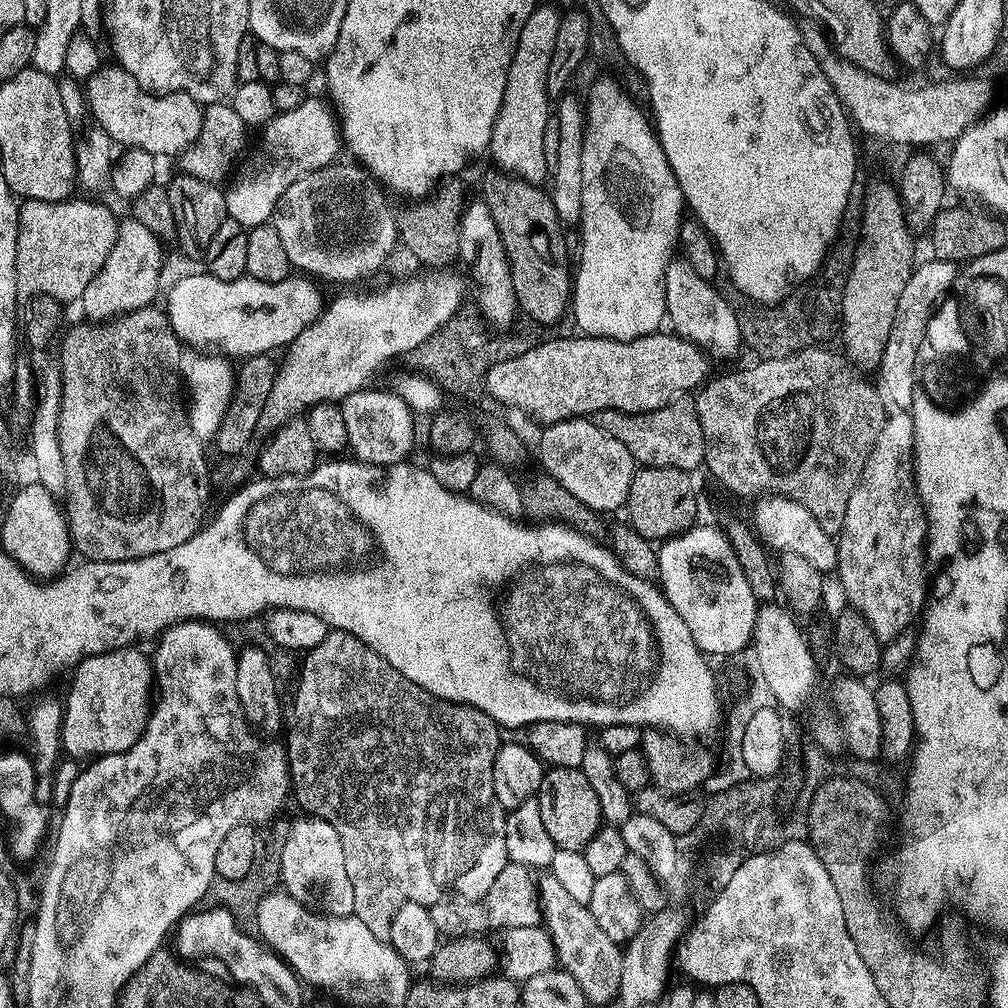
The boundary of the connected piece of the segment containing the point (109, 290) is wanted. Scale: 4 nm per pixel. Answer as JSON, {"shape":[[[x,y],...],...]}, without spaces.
{"shape":[[[121,219],[116,229],[116,241],[106,254],[106,262],[94,274],[90,286],[80,296],[79,307],[84,307],[84,312],[89,321],[104,322],[117,314],[131,312],[149,303],[152,291],[156,288],[156,279],[160,276],[160,263],[164,260],[162,241],[146,225],[138,219]]]}

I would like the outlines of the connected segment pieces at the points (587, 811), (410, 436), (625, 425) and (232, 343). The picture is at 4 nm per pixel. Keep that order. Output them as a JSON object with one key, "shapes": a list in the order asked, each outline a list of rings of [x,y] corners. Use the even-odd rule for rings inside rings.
{"shapes":[[[[549,767],[544,774],[538,793],[542,822],[546,822],[546,834],[554,838],[557,849],[583,852],[602,827],[598,794],[580,768]]],[[[365,386],[358,392],[351,392],[349,396],[345,396],[343,400],[339,401],[338,404],[340,413],[342,414],[342,422],[346,422],[346,438],[348,439],[347,451],[351,453],[357,460],[361,460],[363,464],[383,464],[385,466],[389,464],[402,464],[409,459],[408,456],[412,452],[412,443],[416,440],[416,424],[414,419],[414,413],[412,409],[406,406],[406,402],[397,394],[395,391],[392,392],[375,392],[372,386]]],[[[681,394],[649,412],[619,412],[608,408],[604,412],[597,412],[594,419],[599,428],[606,430],[606,434],[613,438],[618,438],[618,442],[622,442],[626,450],[630,450],[637,465],[646,468],[670,466],[696,470],[704,463],[703,436],[698,411],[691,395]]],[[[201,274],[201,276],[184,276],[172,289],[168,292],[168,304],[166,303],[166,311],[168,313],[168,320],[172,323],[172,329],[176,332],[176,335],[180,337],[181,341],[188,346],[200,346],[196,344],[217,344],[219,351],[221,353],[227,354],[229,357],[237,358],[249,358],[252,356],[259,356],[261,354],[271,353],[273,350],[271,348],[283,349],[285,346],[292,343],[294,338],[298,338],[298,334],[302,334],[302,330],[306,330],[310,325],[317,320],[320,313],[324,311],[326,307],[326,299],[320,293],[320,288],[315,279],[309,278],[304,274],[290,274],[282,282],[277,284],[267,284],[261,280],[253,280],[251,276],[245,274],[240,277],[239,280],[219,280],[213,276],[207,274]]]]}

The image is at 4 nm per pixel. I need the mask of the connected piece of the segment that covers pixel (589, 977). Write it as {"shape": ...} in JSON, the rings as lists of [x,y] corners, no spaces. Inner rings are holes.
{"shape":[[[550,872],[543,873],[541,876],[543,877],[539,877],[537,881],[537,899],[540,901],[541,919],[545,931],[550,936],[556,950],[557,963],[578,982],[585,999],[591,1005],[592,1003],[609,1005],[618,995],[620,986],[623,960],[621,945],[616,944],[608,934],[603,933],[602,926],[595,921],[588,906],[575,901],[567,893],[567,889],[559,883],[558,878],[554,878]]]}

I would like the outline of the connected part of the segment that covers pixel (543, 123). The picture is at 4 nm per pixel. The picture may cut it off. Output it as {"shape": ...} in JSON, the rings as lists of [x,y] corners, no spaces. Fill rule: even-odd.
{"shape":[[[544,3],[530,14],[512,55],[502,106],[488,143],[490,157],[492,156],[498,167],[505,168],[513,177],[537,186],[543,185],[550,176],[550,160],[543,150],[543,135],[546,134],[547,122],[550,119],[548,75],[552,55],[556,53],[556,35],[560,29],[561,15],[561,9],[551,8]]]}

